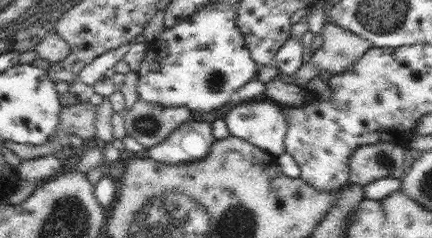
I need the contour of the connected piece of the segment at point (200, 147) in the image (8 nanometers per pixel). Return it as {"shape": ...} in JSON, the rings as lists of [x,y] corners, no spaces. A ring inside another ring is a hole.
{"shape":[[[188,121],[174,129],[162,143],[148,149],[148,153],[150,158],[158,162],[191,162],[206,157],[216,140],[210,123]]]}

